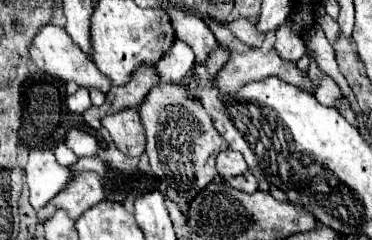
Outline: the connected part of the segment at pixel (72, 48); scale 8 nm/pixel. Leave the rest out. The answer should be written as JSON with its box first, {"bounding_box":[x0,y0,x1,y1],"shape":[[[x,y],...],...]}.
{"bounding_box":[30,24,112,94],"shape":[[[54,24],[44,26],[38,32],[38,36],[32,40],[30,58],[46,76],[52,76],[60,82],[76,82],[78,86],[84,86],[88,90],[90,88],[102,90],[104,94],[108,94],[110,88],[112,88],[112,82],[108,80],[108,76],[104,76],[96,68],[96,64],[92,62],[92,58],[88,54],[84,54],[80,48],[76,48],[76,44],[72,44],[72,38],[68,36],[68,32],[64,32],[62,26],[54,26]]]}

